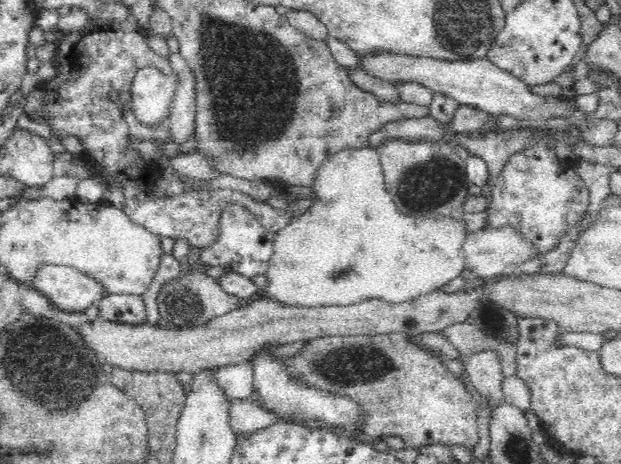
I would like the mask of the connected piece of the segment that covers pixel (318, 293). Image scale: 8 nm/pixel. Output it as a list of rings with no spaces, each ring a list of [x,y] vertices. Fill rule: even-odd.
[[[364,147],[359,149],[345,149],[329,157],[323,168],[317,172],[314,185],[311,186],[317,196],[313,205],[303,213],[295,211],[292,221],[283,227],[282,231],[276,233],[274,242],[274,253],[270,259],[268,270],[264,273],[267,276],[267,286],[263,287],[257,298],[274,299],[283,304],[302,307],[318,307],[331,305],[354,305],[362,303],[365,299],[381,299],[388,303],[402,303],[410,299],[439,290],[440,286],[449,283],[452,279],[460,276],[466,267],[465,260],[462,257],[462,249],[465,239],[469,232],[463,224],[462,213],[455,213],[451,216],[444,216],[440,219],[423,218],[417,216],[403,215],[394,205],[393,199],[387,194],[385,188],[382,166],[380,164],[380,155],[377,148]]]

